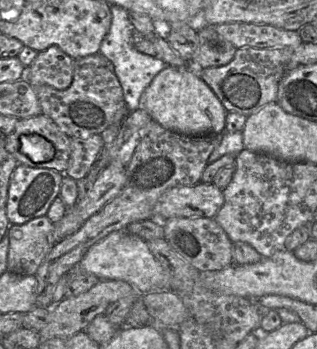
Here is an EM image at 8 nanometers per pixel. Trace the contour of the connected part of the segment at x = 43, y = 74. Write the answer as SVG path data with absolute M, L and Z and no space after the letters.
M50 46L38 52L34 61L26 67L26 79L33 87L48 85L57 90L65 90L73 80L74 60L57 46Z

